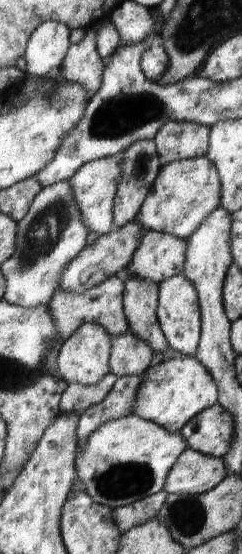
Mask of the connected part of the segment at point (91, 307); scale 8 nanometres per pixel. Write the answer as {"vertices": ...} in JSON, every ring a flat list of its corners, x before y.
{"vertices":[[122,276,108,277,106,281,84,293,66,293,64,289,56,292,55,299,50,303,50,315,54,317,54,325,58,329,58,345,88,322,103,326,111,337,118,337,130,331,128,318,125,316,124,295,125,282]]}

